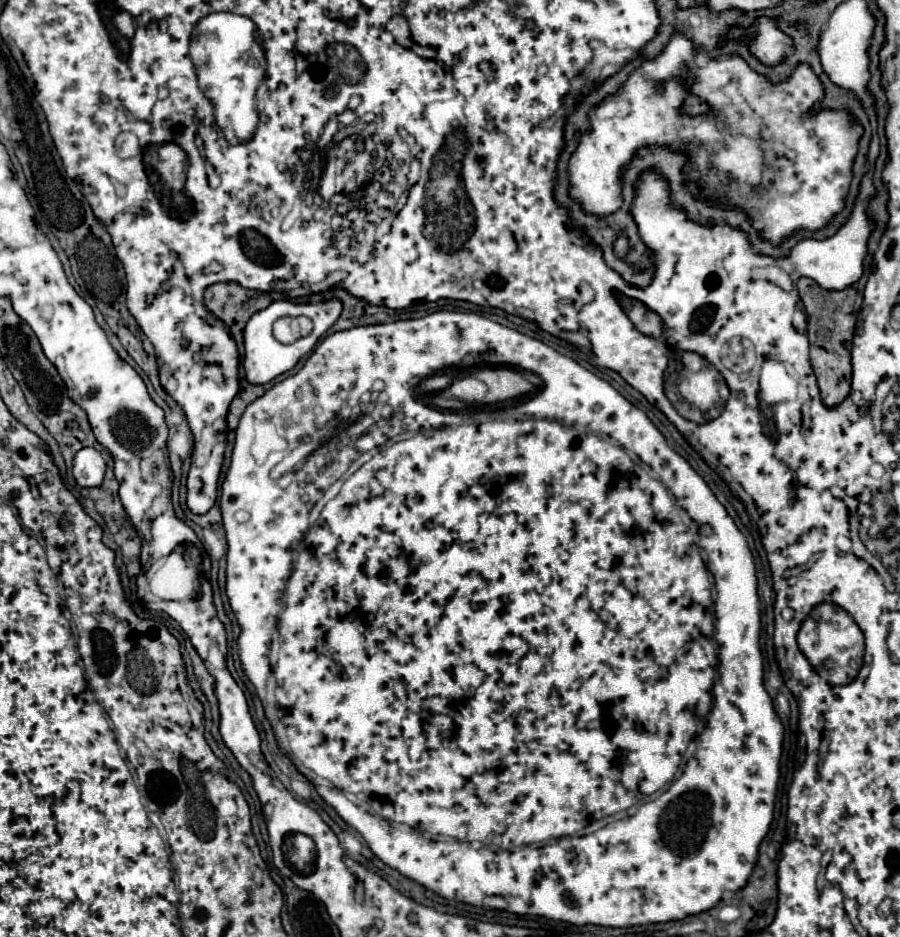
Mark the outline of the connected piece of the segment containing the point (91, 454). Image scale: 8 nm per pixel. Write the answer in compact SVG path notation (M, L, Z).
M82 448L74 458L74 478L82 488L96 488L104 480L106 462L94 448Z

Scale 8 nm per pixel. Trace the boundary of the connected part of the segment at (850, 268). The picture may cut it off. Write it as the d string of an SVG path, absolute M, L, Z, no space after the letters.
M867 171L862 178L859 194L855 200L857 205L856 214L850 216L848 228L840 228L838 234L826 240L812 240L806 238L800 244L792 248L792 254L788 258L778 258L784 260L784 272L790 278L814 278L822 288L826 290L844 290L852 284L856 284L862 276L862 264L868 254L868 240L872 236L872 230L876 228L876 222L870 220L864 212L868 208L869 201L874 197L876 191L872 184L872 172Z

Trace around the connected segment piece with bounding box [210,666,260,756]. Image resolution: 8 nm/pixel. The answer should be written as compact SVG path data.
M228 668L210 672L216 682L216 698L220 710L220 736L234 756L244 756L248 752L260 752L260 736L248 712L246 698Z

